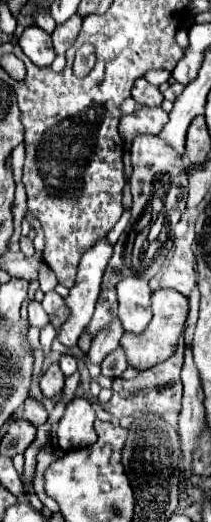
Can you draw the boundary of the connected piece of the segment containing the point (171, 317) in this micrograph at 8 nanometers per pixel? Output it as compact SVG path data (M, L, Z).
M171 288L155 290L153 296L151 296L151 302L153 302L153 320L149 322L147 330L143 334L139 334L139 336L127 332L121 338L121 346L127 352L129 364L135 366L137 370L147 370L147 368L155 366L157 362L165 362L175 352L179 336L183 334L187 312L189 312L187 298L183 294L179 294L177 290L171 290Z

